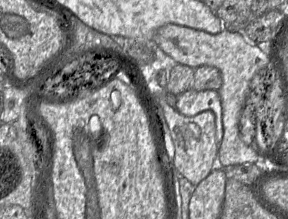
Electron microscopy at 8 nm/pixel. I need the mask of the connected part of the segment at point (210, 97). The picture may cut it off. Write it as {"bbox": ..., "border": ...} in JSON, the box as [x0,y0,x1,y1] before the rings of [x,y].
{"bbox":[175,89,223,145],"border":[[[188,89],[175,97],[175,108],[185,116],[212,111],[216,120],[216,138],[220,145],[223,137],[222,106],[218,90],[196,91]]]}

